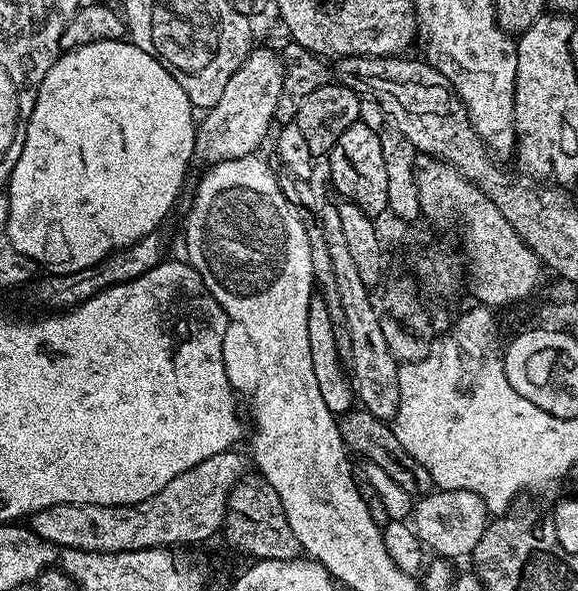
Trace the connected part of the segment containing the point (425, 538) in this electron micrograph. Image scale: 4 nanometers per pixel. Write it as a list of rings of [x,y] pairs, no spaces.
[[[468,489],[432,491],[416,500],[413,505],[415,536],[439,559],[470,558],[489,524],[489,514],[483,498]]]

